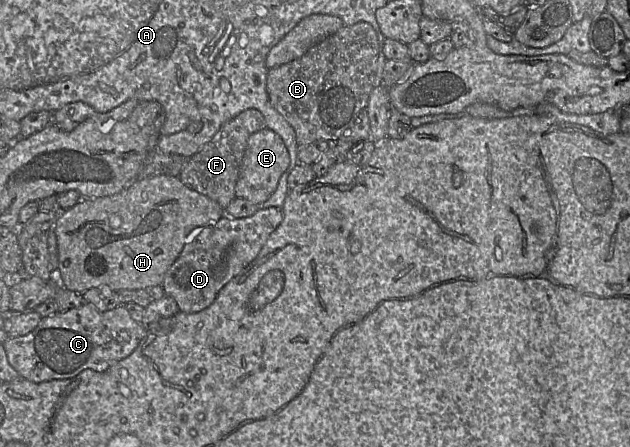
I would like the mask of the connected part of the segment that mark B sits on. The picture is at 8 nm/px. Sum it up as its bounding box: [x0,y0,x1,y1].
[266,22,379,149]

